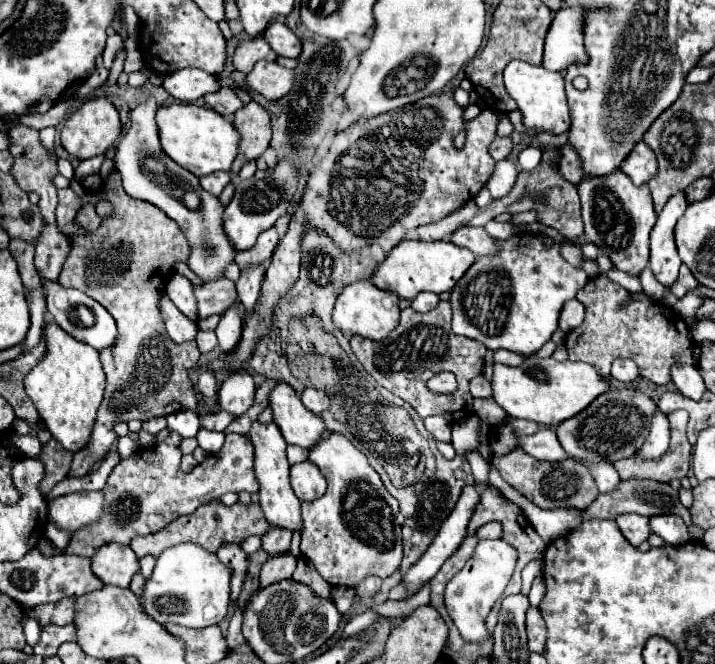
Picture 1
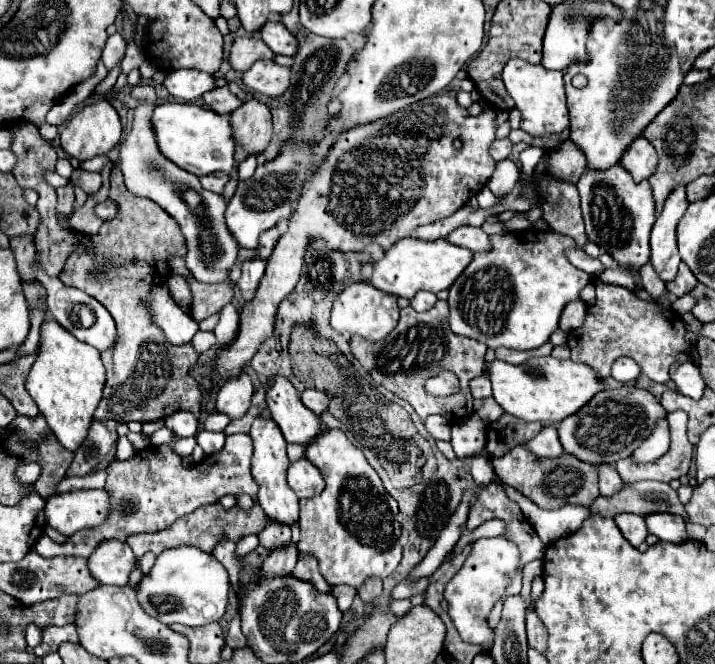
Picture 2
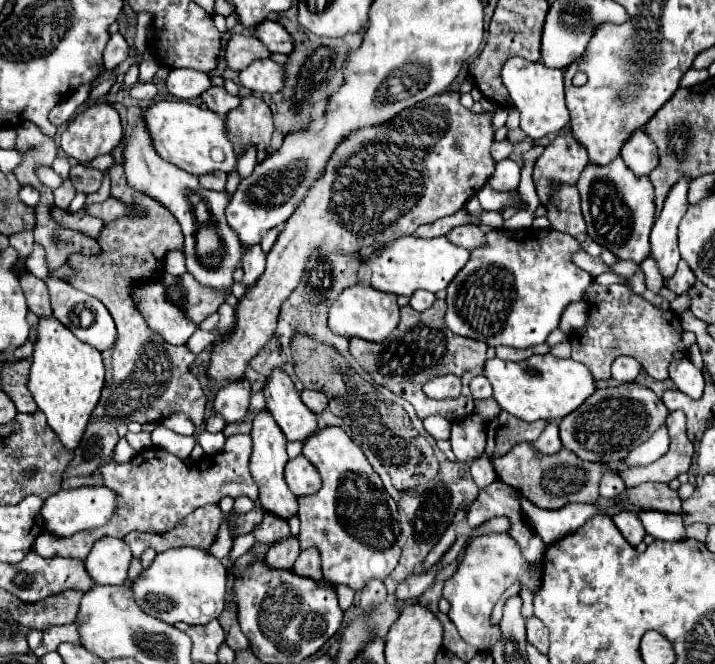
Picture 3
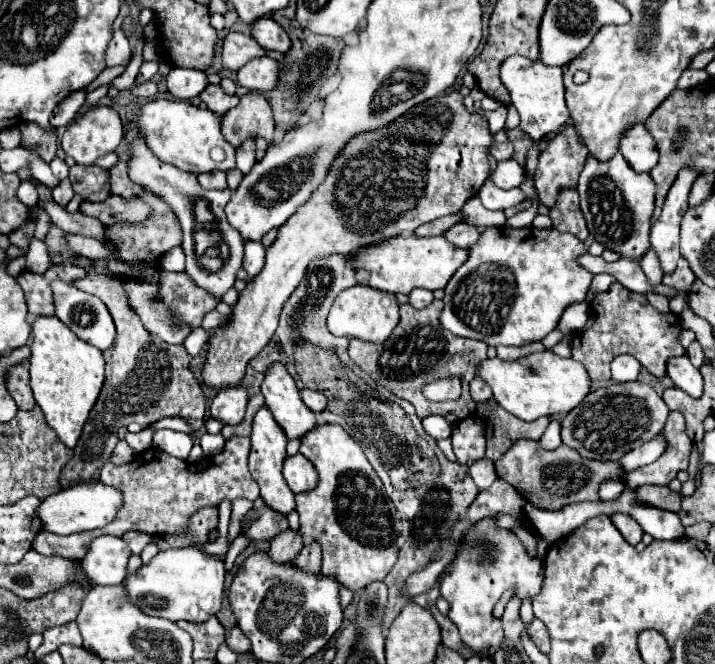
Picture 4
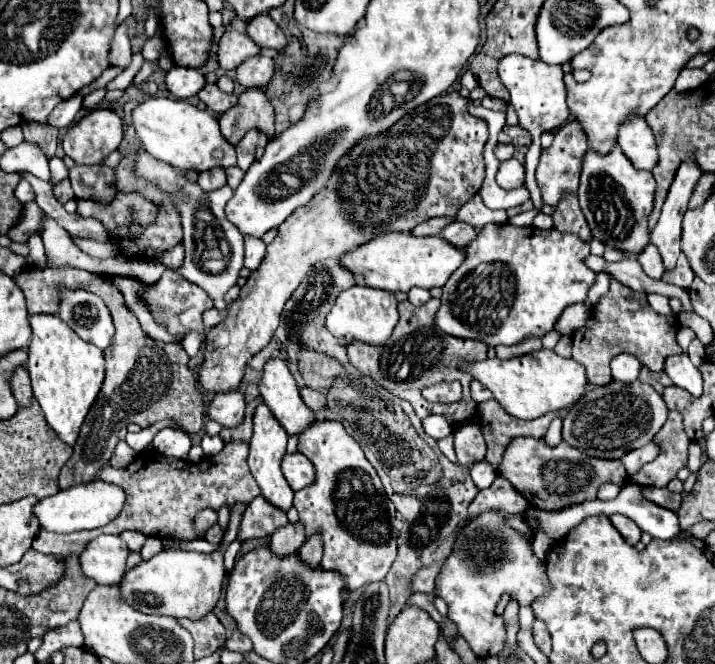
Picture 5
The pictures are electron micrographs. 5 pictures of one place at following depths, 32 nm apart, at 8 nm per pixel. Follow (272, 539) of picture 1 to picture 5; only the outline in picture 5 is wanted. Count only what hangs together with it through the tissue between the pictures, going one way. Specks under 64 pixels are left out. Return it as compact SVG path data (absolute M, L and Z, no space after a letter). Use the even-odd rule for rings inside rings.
M258 496L246 506L246 510L242 514L238 540L270 536L276 528L284 526L286 522L288 522L288 518L286 518L284 510L270 504L264 496Z

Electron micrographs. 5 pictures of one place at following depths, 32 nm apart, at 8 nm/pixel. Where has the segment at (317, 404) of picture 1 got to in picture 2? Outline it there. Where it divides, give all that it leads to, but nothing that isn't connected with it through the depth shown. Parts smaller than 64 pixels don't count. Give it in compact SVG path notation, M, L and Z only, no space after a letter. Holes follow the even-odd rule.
M304 390L302 392L302 402L306 408L310 408L314 414L322 414L328 408L328 398L320 390Z

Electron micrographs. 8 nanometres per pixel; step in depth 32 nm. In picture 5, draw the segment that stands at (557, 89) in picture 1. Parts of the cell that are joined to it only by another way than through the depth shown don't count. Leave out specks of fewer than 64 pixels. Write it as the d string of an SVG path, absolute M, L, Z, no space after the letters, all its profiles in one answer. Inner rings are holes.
M508 54L498 62L498 74L502 84L510 92L510 104L518 114L518 124L526 128L534 140L540 140L542 132L556 130L568 120L570 110L566 104L562 66L546 64L542 60L532 60L522 54Z

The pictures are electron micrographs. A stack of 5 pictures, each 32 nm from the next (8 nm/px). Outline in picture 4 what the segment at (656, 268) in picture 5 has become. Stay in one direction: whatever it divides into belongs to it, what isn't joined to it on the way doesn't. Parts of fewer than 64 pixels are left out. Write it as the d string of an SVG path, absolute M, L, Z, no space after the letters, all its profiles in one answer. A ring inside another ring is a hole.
M648 248L648 252L646 252L646 254L644 254L644 258L640 260L640 266L642 266L644 274L648 276L648 280L650 280L652 284L658 284L658 282L662 280L664 272L662 272L662 268L660 268L658 254L654 254L652 250L654 250L654 248Z

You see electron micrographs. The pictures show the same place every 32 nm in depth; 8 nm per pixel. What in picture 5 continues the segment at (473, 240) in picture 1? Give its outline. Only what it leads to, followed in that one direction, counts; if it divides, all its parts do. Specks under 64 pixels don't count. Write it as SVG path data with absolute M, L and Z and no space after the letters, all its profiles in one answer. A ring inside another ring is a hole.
M452 222L452 224L448 224L448 226L442 228L440 236L442 236L444 240L448 240L450 244L454 244L456 248L464 248L464 244L468 244L470 240L474 240L476 232L474 232L474 228L472 228L470 224Z

